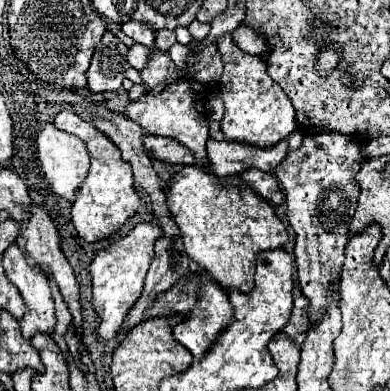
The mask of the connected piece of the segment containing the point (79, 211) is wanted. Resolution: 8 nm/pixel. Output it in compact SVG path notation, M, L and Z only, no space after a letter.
M60 111L54 119L54 127L80 137L90 153L88 177L80 185L76 193L76 201L72 205L72 223L78 231L78 237L88 243L104 239L114 231L118 231L124 225L124 221L136 213L140 205L140 199L134 193L132 167L128 161L122 159L120 149L102 131L98 131L92 123L84 121L80 115L70 111Z

